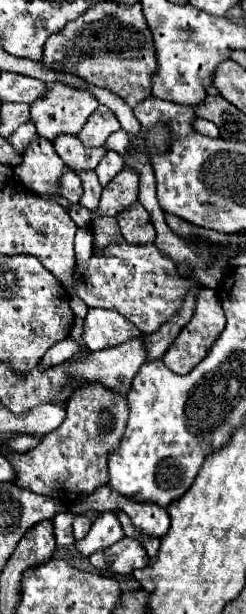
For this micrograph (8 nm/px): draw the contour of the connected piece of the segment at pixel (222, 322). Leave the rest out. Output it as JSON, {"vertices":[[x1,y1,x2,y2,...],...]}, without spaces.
{"vertices":[[202,287,200,293,198,293,198,305,196,305,194,317,180,331,180,335,176,337,176,341,172,343,172,347,162,357,164,363,166,363,166,367,172,369,174,373,180,373,180,375,186,375,188,371,192,371,208,355,210,347,216,343,216,339,220,337,220,333,224,331,224,327,226,327,226,317,222,313,222,305,220,305,220,299,218,299,216,291]]}

